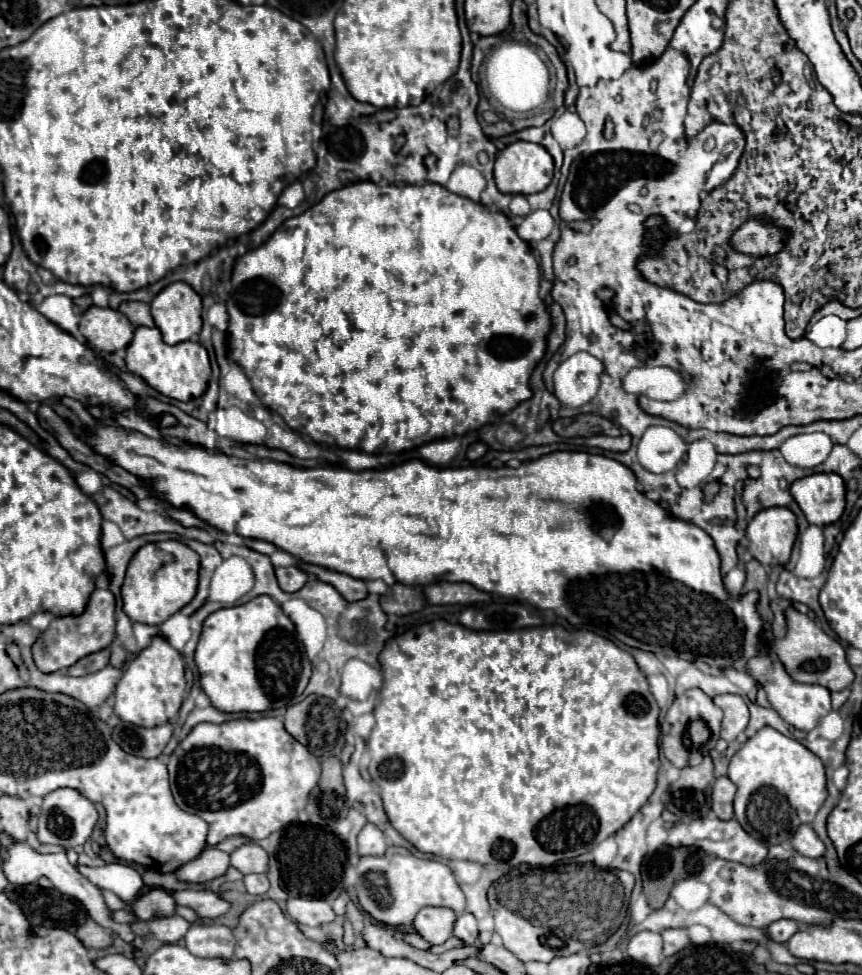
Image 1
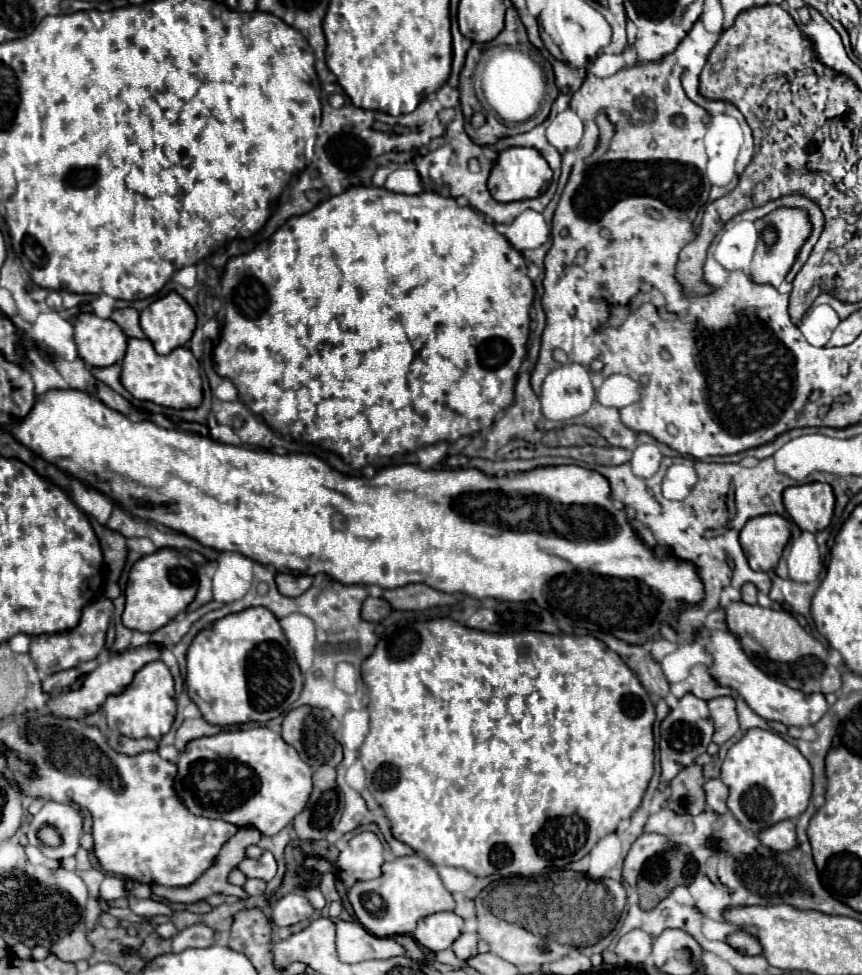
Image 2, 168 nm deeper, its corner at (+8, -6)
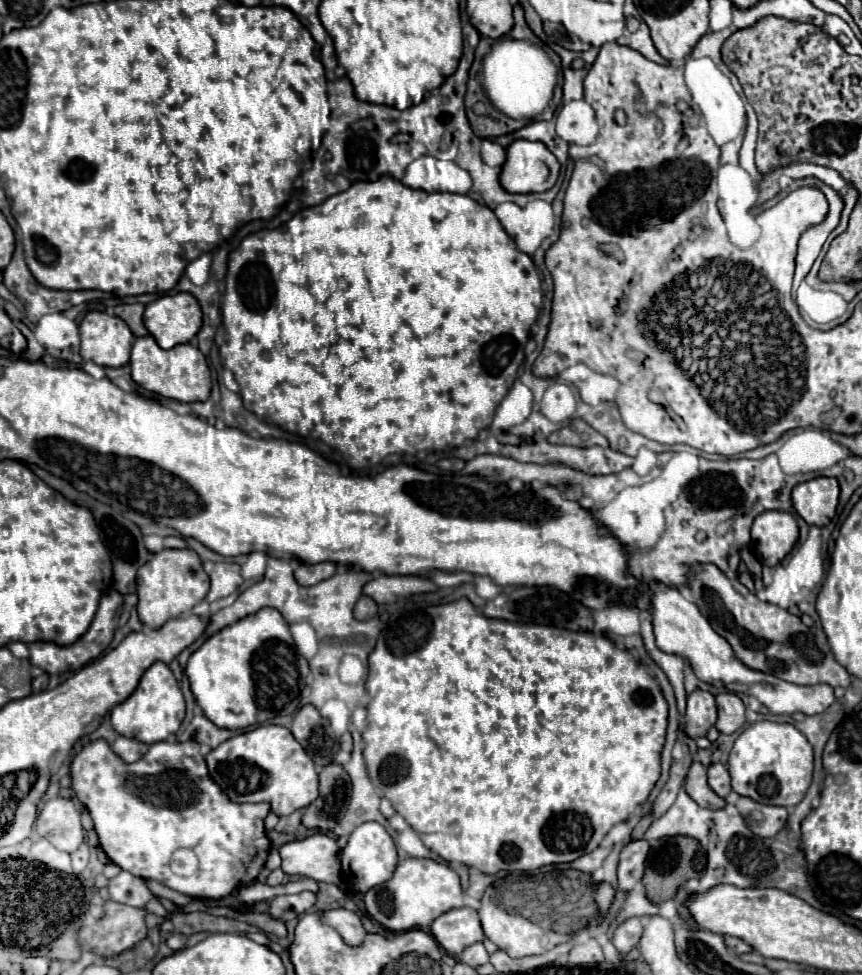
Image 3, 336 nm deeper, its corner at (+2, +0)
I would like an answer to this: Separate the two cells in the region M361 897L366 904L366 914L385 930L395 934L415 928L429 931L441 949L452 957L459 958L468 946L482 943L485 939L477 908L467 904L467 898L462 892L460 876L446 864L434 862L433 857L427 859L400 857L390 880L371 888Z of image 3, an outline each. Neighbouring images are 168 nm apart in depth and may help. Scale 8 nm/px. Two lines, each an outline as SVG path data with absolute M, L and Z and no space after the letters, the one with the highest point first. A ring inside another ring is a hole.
M400 857L390 880L371 888L361 897L366 904L366 914L382 928L395 934L415 928L429 931L430 925L440 915L467 904L460 886L460 876L446 864L434 862L433 857Z
M468 904L440 915L430 925L429 933L445 953L455 958L471 944L485 939L477 908Z

